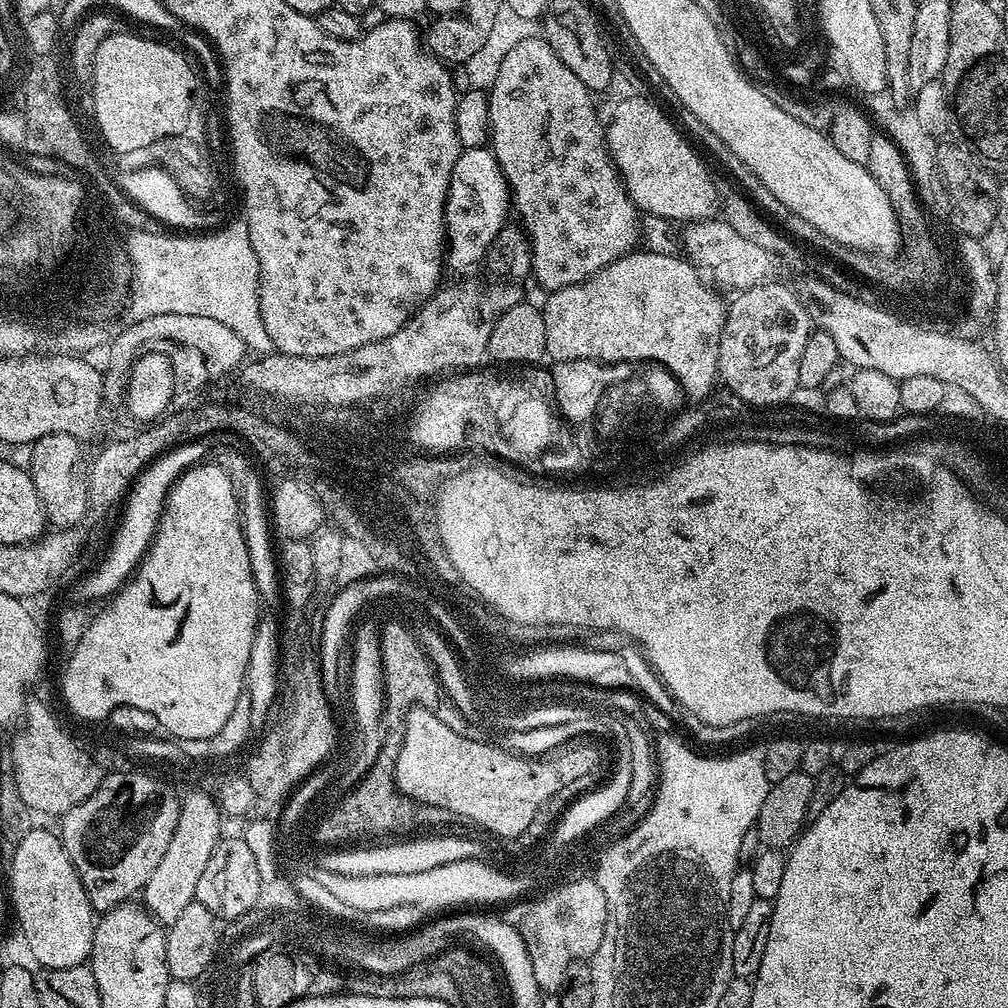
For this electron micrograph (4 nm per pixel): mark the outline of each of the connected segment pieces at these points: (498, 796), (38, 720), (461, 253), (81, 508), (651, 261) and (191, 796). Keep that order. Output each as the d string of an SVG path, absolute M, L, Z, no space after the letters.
M417 706L407 714L408 725L402 729L404 741L396 759L396 789L420 804L438 806L473 819L496 838L523 837L534 814L551 795L570 782L587 781L600 764L601 749L592 742L561 746L545 755L519 755L506 749L470 744L461 739L452 724L448 725L432 711L431 707Z
M37 713L28 723L28 733L17 731L13 736L10 771L22 802L33 813L59 818L78 806L78 802L84 801L84 796L95 788L96 768L91 768L85 756L61 735L60 729L53 727L46 714Z
M486 146L463 149L451 170L447 204L444 207L446 260L449 267L464 270L476 264L478 266L498 231L507 224L511 208L509 184L492 150Z
M46 434L42 438L38 438L30 446L32 452L26 461L28 473L32 475L34 482L34 490L38 490L38 498L44 507L44 514L47 523L53 529L72 528L75 524L81 523L88 514L88 482L86 472L80 464L80 448L81 441L76 440L70 434Z
M633 250L598 270L589 280L558 289L542 304L547 359L651 362L668 368L677 377L689 401L707 401L718 384L718 350L726 304L720 301L721 293L711 283L704 284L699 275L698 268L679 255Z
M200 791L187 793L183 803L183 815L178 816L174 838L170 838L170 846L166 846L162 862L158 862L154 874L150 874L142 893L143 907L161 925L172 924L174 918L182 914L182 909L195 901L198 882L206 871L206 862L210 862L210 854L214 854L222 839L220 818L222 819L222 811L217 801L209 800L208 795Z

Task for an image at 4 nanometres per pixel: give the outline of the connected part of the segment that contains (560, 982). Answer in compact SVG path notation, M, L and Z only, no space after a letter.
M572 884L572 888L560 888L556 896L546 894L533 899L524 917L518 920L541 993L559 993L564 988L564 977L569 975L573 965L587 961L598 950L608 917L604 897L592 888L592 884Z

